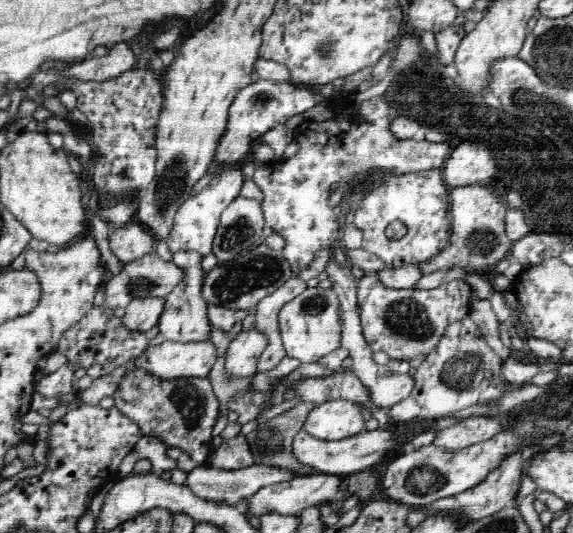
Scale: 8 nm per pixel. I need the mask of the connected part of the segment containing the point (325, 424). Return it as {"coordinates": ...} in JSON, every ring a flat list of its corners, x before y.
{"coordinates":[[332,400,316,405,303,428,308,435,320,440,342,440,365,431,365,420,356,404]]}

